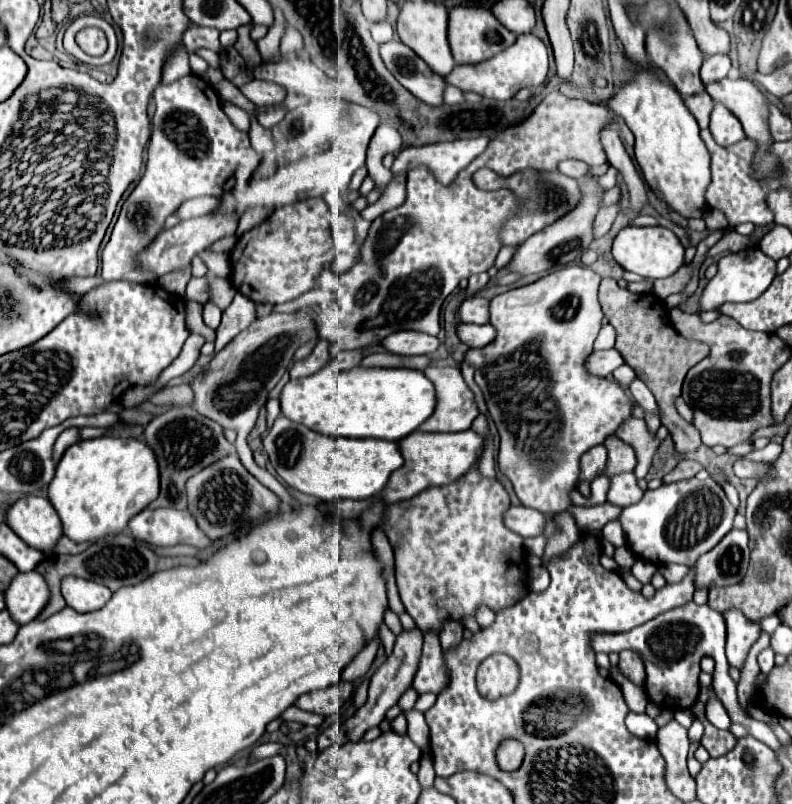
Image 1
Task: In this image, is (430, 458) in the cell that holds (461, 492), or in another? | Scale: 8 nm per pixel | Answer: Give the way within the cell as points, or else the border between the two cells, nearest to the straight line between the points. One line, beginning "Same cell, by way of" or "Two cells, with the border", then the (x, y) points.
Two cells, with the border (397, 503), (409, 500), (409, 498), (424, 492), (427, 488), (456, 483), (457, 480), (468, 475), (472, 471), (472, 467), (478, 463)

